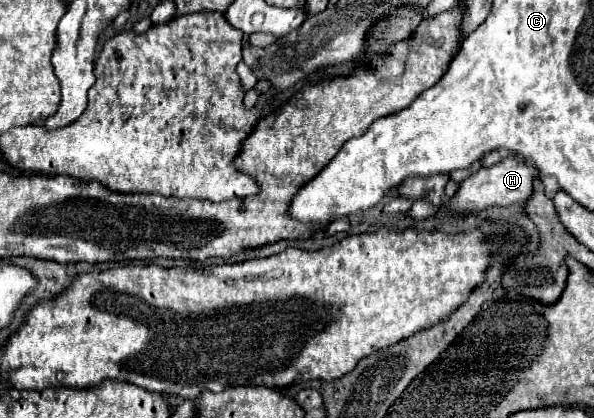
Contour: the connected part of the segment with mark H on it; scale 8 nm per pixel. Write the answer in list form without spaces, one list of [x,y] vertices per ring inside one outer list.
[[[508,153],[500,163],[492,165],[492,167],[480,167],[466,181],[462,181],[458,193],[452,197],[448,207],[452,207],[458,213],[470,213],[470,211],[480,211],[480,209],[492,207],[492,205],[506,207],[506,205],[512,205],[518,201],[526,201],[534,191],[534,177],[540,177],[536,167],[528,165],[522,157]]]

